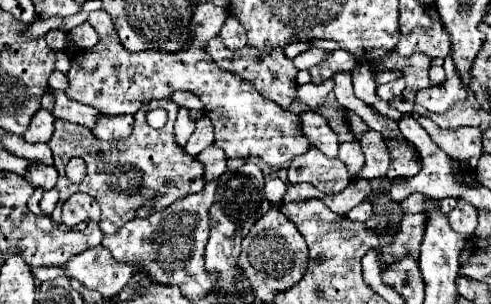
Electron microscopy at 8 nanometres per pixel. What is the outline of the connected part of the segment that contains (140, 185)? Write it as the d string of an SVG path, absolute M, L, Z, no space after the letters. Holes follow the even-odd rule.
M154 100L148 102L148 106L166 108L168 112L168 124L160 130L154 130L146 124L146 120L140 120L140 114L134 114L134 130L128 138L118 142L100 142L90 128L80 124L70 124L64 120L56 120L52 140L48 142L54 154L56 170L60 174L56 190L60 192L60 204L72 196L74 192L84 192L96 198L102 218L100 218L100 230L104 234L114 234L120 226L124 226L128 220L136 216L136 210L144 206L150 198L154 198L154 210L162 212L172 202L182 200L190 194L196 194L204 188L204 166L198 162L198 158L190 156L176 144L174 138L174 120L176 120L176 108L170 106L166 100ZM70 158L84 158L86 162L86 178L80 184L72 184L64 168Z

